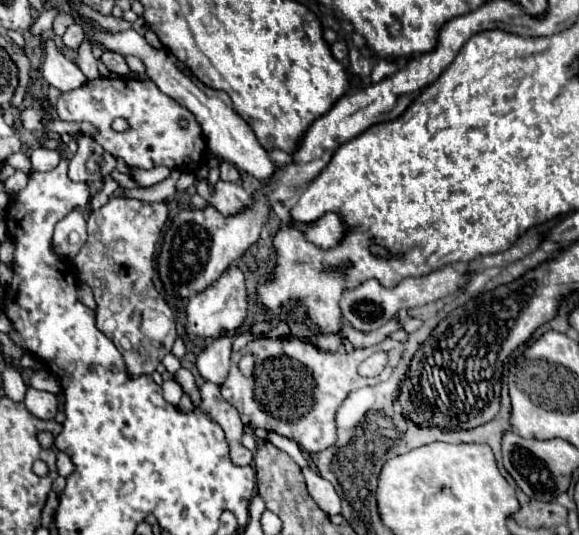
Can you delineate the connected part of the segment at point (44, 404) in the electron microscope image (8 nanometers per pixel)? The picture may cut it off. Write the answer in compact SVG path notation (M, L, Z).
M29 388L27 396L25 396L25 406L33 416L37 416L41 420L51 420L57 414L57 396L49 394L45 390Z

